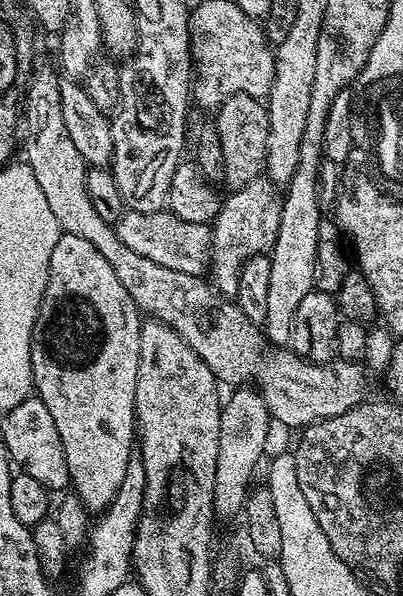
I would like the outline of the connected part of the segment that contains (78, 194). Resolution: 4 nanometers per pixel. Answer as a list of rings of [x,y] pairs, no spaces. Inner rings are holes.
[[[36,67],[31,74],[31,83],[25,89],[25,122],[27,118],[27,156],[25,162],[33,170],[33,178],[37,178],[37,186],[41,186],[41,194],[45,194],[45,202],[49,202],[49,210],[53,210],[53,218],[57,218],[60,229],[66,235],[85,238],[113,266],[113,274],[117,274],[121,286],[129,290],[133,302],[140,313],[150,319],[170,326],[178,336],[188,344],[209,366],[215,379],[224,385],[254,385],[260,398],[265,402],[272,421],[284,424],[287,428],[302,430],[318,420],[328,420],[337,414],[345,414],[350,408],[364,403],[363,387],[367,380],[363,377],[363,364],[354,360],[331,359],[327,363],[315,363],[303,359],[290,347],[272,344],[265,339],[265,333],[258,323],[255,324],[228,297],[220,294],[203,276],[181,274],[181,270],[169,270],[169,266],[161,266],[153,262],[153,258],[145,258],[134,250],[129,250],[121,242],[116,229],[105,222],[105,218],[97,218],[97,210],[93,210],[93,202],[89,202],[87,193],[87,169],[89,165],[81,158],[77,146],[73,146],[73,138],[69,138],[69,130],[65,130],[65,118],[61,114],[60,73],[54,67]]]

